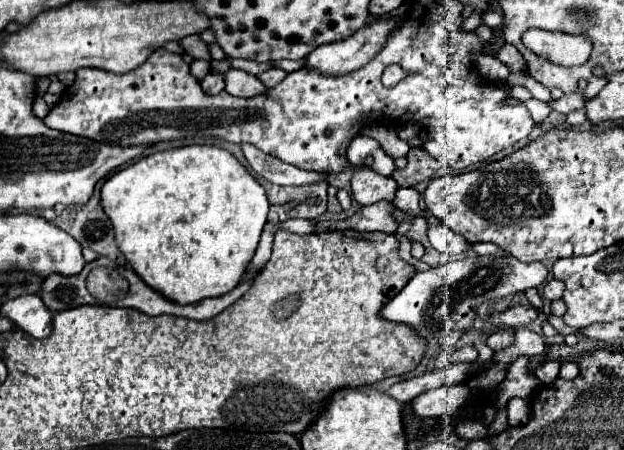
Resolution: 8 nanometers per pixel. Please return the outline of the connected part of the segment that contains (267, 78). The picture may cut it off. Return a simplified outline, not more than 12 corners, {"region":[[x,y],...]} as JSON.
{"region":[[267,69],[259,73],[265,87],[275,87],[287,73],[281,69]]}

